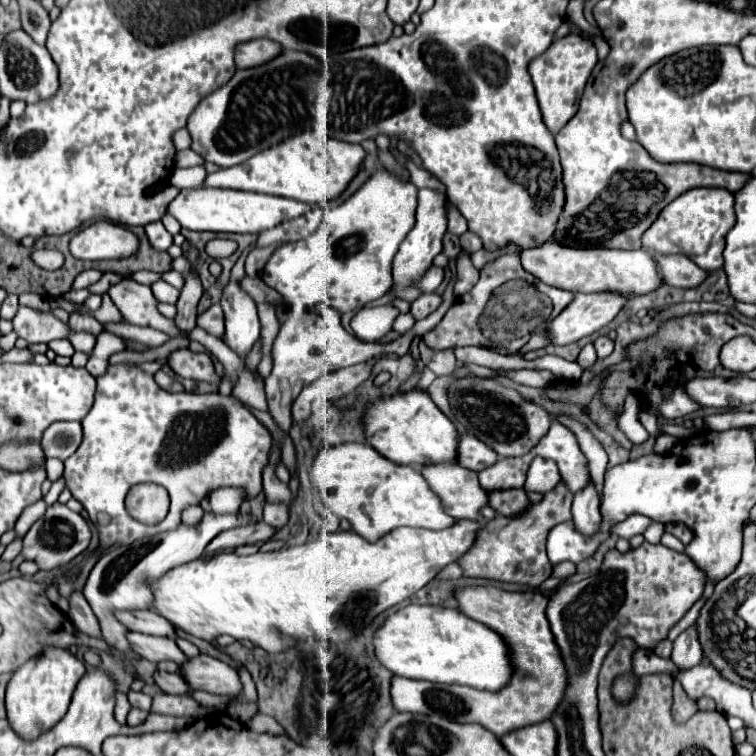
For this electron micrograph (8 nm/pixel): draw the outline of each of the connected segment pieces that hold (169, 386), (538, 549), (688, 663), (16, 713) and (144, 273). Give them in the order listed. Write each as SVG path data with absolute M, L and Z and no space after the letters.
M162 370L154 374L154 380L156 380L156 382L160 384L160 388L164 388L164 390L170 390L170 392L182 392L182 390L184 390L180 382L176 382L174 378L170 378L170 376L164 374Z
M558 484L552 492L544 494L542 502L532 504L524 514L512 516L512 518L496 516L494 520L482 524L470 550L456 560L462 568L462 576L488 578L488 580L500 580L500 582L538 588L552 574L552 564L546 556L546 536L556 524L572 520L570 516L572 498L574 496L570 496L570 490L566 488L566 484Z
M696 624L686 628L676 640L672 650L672 662L678 668L692 668L702 660L702 646L698 644L698 630Z
M44 646L44 652L38 658L30 658L28 664L22 664L6 686L6 712L10 726L18 730L22 738L36 738L54 726L66 714L72 692L84 672L84 662L80 662L70 650Z
M142 270L142 271L132 274L130 278L138 283L151 286L154 282L160 280L161 276L162 276L161 273L155 273L152 271Z

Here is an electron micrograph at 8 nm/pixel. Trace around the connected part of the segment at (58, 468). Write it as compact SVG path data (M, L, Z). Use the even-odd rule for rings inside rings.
M48 458L46 460L46 472L48 472L48 480L58 480L62 476L62 470L64 470L64 464L62 460L56 460L56 458Z

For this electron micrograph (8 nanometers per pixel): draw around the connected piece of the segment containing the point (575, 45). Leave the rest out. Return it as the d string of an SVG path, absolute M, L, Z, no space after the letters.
M568 34L564 38L554 40L542 56L530 62L528 72L536 88L542 120L552 134L560 132L560 128L576 114L578 90L584 90L586 80L590 78L594 66L596 66L596 46L590 38L584 38L582 34Z

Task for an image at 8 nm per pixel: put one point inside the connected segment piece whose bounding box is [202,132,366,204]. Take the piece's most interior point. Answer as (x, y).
(314, 170)

